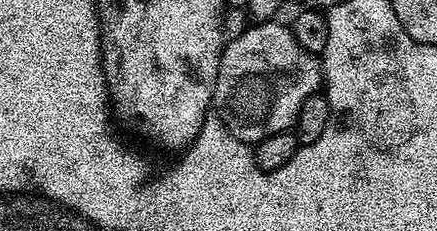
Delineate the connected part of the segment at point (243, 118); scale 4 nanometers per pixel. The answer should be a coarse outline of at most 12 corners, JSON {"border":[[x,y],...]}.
{"border":[[288,24],[221,50],[212,108],[246,143],[290,132],[323,85]]}

